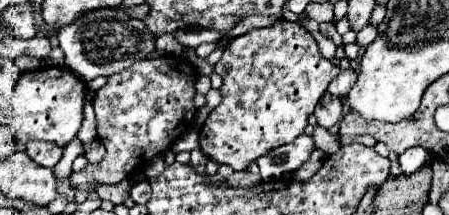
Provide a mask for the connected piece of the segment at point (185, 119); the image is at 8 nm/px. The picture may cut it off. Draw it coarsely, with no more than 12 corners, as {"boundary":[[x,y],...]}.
{"boundary":[[136,61],[94,95],[96,189],[142,171],[190,127],[194,73]]}

